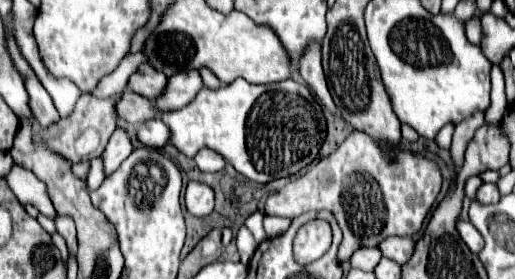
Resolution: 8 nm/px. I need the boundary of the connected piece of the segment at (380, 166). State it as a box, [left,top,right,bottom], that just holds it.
[265,130,441,262]

